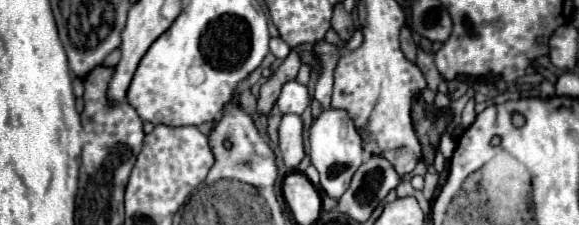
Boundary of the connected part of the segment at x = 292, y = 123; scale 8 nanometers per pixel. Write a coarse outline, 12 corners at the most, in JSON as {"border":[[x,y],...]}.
{"border":[[283,115],[279,149],[289,169],[305,157],[303,121]]}

